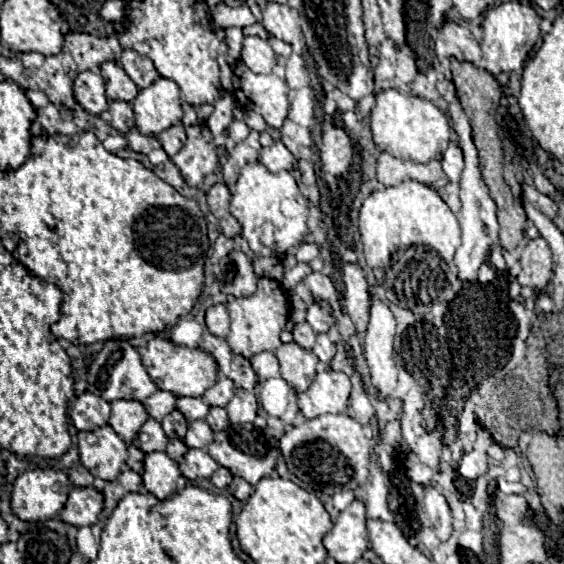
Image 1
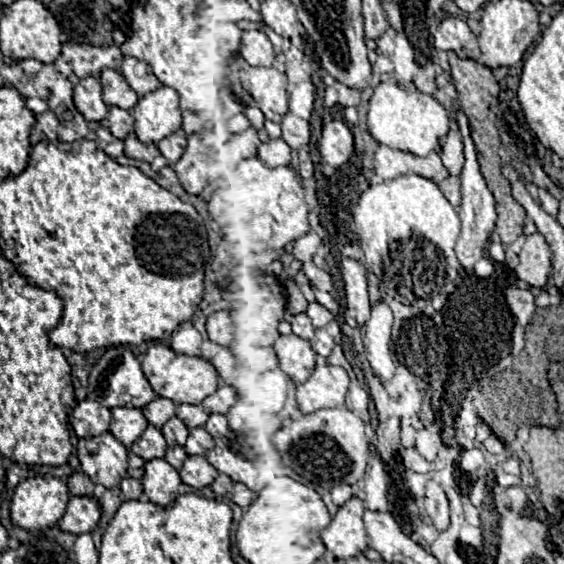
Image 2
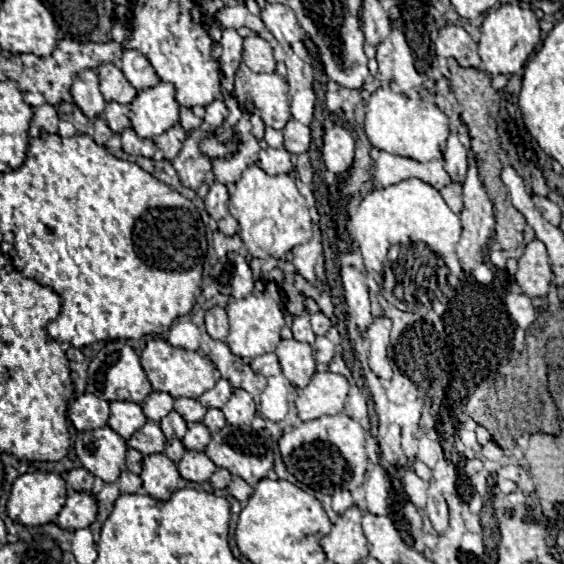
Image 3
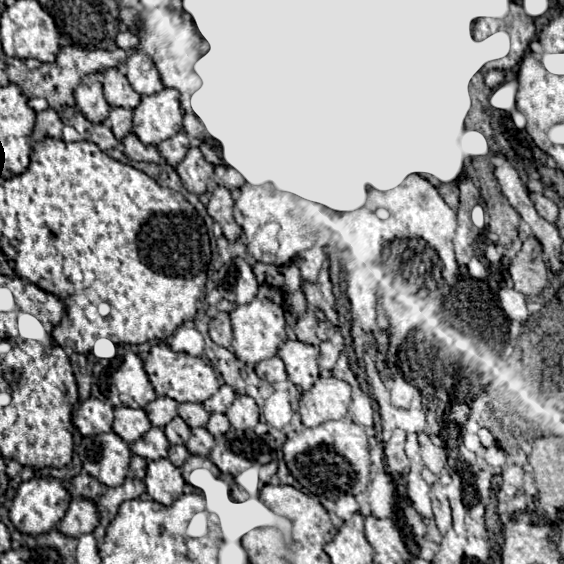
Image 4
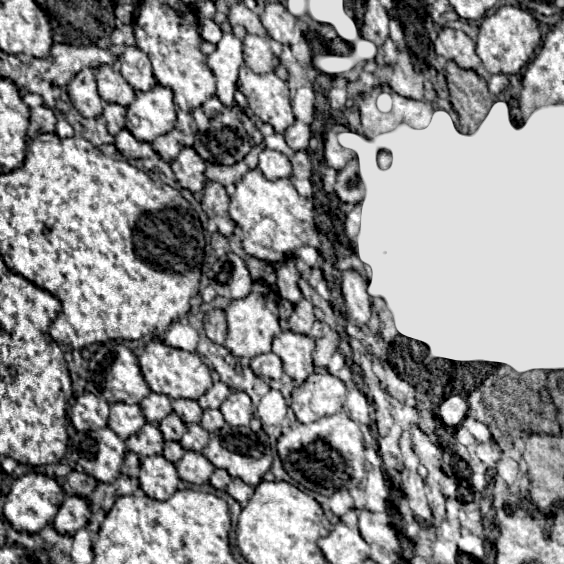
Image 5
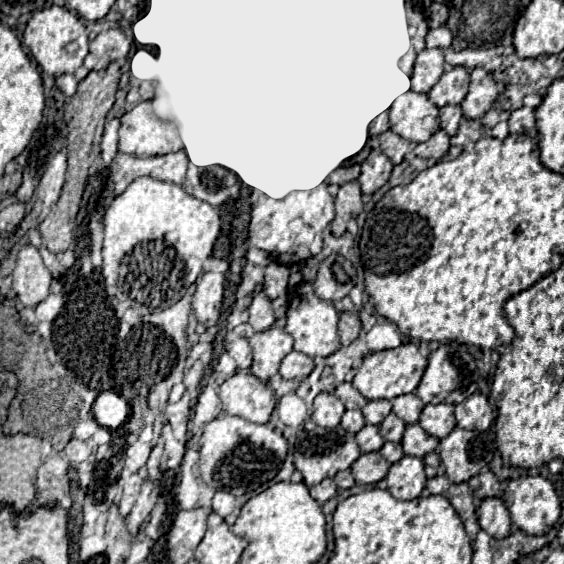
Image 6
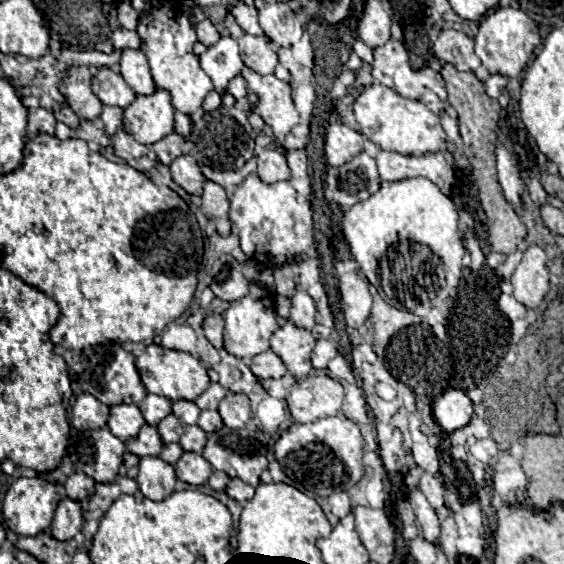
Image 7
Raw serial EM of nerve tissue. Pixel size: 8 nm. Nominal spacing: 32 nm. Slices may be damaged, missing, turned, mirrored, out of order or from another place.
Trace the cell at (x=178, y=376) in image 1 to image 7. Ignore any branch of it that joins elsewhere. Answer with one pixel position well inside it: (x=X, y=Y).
(x=175, y=375)

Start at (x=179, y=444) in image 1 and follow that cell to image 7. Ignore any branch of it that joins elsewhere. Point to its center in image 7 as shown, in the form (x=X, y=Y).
(x=171, y=453)

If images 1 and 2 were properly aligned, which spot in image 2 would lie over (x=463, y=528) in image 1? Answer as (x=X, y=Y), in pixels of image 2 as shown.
(x=462, y=522)

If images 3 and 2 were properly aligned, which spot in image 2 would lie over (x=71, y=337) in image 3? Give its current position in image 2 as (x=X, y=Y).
(x=72, y=343)

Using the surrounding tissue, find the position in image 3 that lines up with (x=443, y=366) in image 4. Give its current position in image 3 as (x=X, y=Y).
(x=437, y=362)

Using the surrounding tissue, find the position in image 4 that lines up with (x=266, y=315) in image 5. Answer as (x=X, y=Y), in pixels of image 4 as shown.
(x=271, y=320)

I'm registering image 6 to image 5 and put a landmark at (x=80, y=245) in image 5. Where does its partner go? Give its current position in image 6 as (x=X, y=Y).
(x=483, y=245)

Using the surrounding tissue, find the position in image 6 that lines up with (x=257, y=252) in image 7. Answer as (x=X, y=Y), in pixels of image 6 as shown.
(x=306, y=252)

